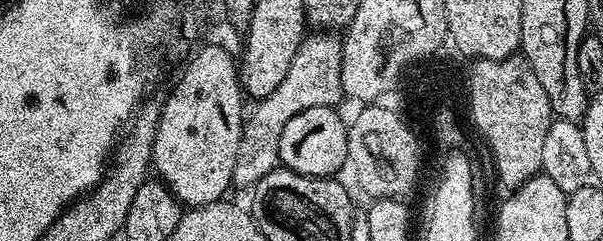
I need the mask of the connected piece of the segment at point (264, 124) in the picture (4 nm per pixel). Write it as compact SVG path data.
M314 31L303 40L301 47L296 51L296 59L292 59L292 67L284 74L284 80L281 81L280 87L272 91L272 95L261 98L254 110L249 110L242 126L242 138L240 147L236 151L236 167L234 168L233 184L246 185L253 187L257 181L264 179L273 169L279 168L278 148L280 147L280 135L288 123L300 111L308 111L308 107L331 107L337 106L338 100L343 100L342 84L340 83L340 67L342 66L342 37L336 35L333 37L330 31Z

